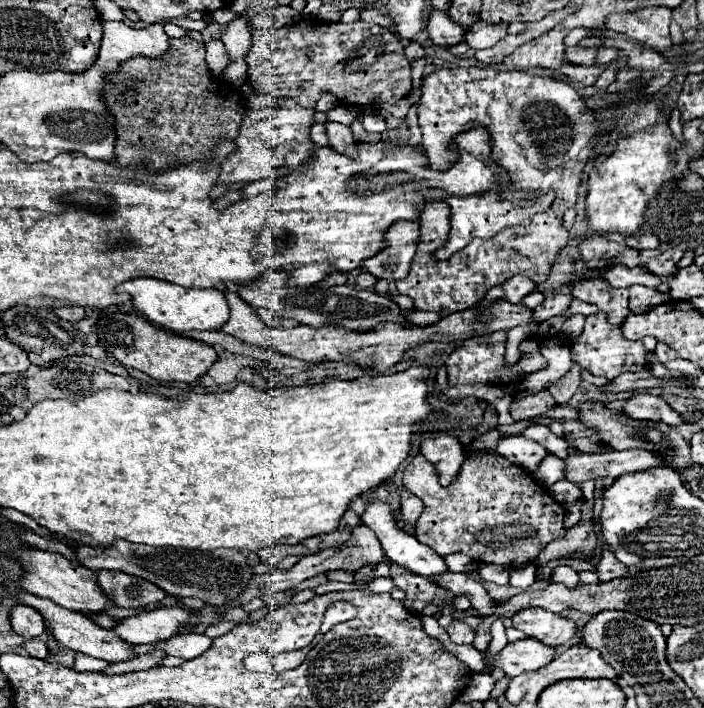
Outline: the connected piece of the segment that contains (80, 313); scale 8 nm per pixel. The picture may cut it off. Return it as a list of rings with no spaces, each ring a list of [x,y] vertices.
[[[68,306],[68,308],[60,308],[60,310],[54,310],[62,320],[68,320],[68,322],[78,322],[82,318],[88,316],[88,308],[78,308],[78,306]]]

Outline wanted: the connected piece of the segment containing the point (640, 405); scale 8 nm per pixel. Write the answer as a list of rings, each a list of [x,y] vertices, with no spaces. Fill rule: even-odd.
[[[636,394],[624,404],[624,412],[636,420],[650,420],[650,422],[664,422],[672,428],[684,424],[682,414],[678,414],[670,404],[656,394]]]

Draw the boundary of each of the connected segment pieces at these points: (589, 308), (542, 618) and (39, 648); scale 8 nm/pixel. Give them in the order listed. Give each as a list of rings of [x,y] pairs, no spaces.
[[[574,300],[570,304],[570,308],[568,308],[568,316],[572,316],[572,314],[584,314],[584,316],[588,316],[588,314],[594,314],[594,312],[596,312],[596,306],[586,304],[582,300]]]
[[[526,608],[512,616],[514,628],[522,630],[526,636],[540,640],[546,646],[562,646],[580,634],[580,628],[570,618],[562,618],[554,612],[542,608]]]
[[[38,638],[24,642],[24,648],[26,648],[26,652],[28,652],[30,656],[34,656],[34,658],[40,658],[40,660],[48,660],[48,658],[50,658],[48,646],[46,646],[42,640],[38,640]]]

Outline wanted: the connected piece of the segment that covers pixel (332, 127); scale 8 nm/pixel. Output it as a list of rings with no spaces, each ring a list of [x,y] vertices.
[[[330,120],[324,126],[326,126],[326,136],[328,136],[330,146],[334,146],[334,150],[338,150],[340,154],[354,156],[354,148],[352,148],[354,136],[352,136],[350,128],[344,124],[338,124],[338,122],[330,122]]]

